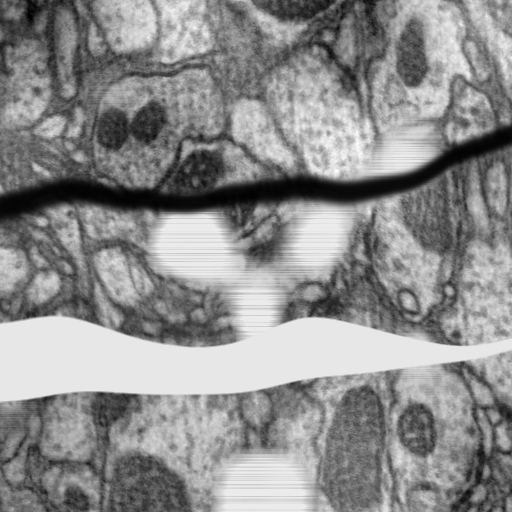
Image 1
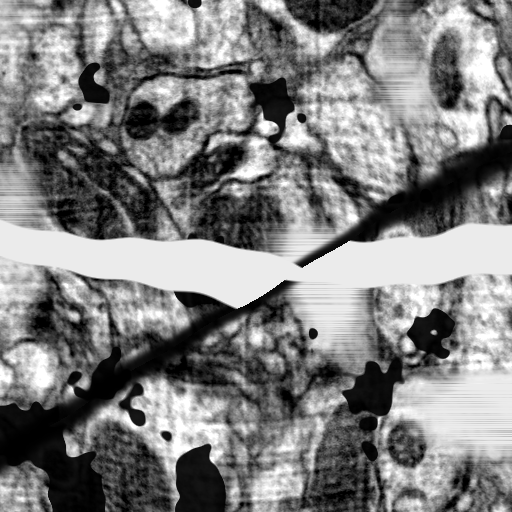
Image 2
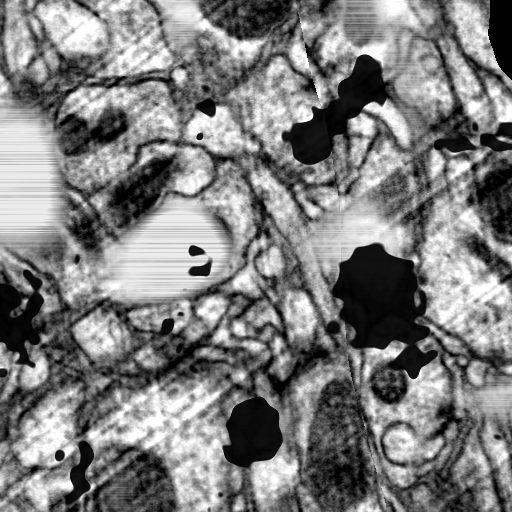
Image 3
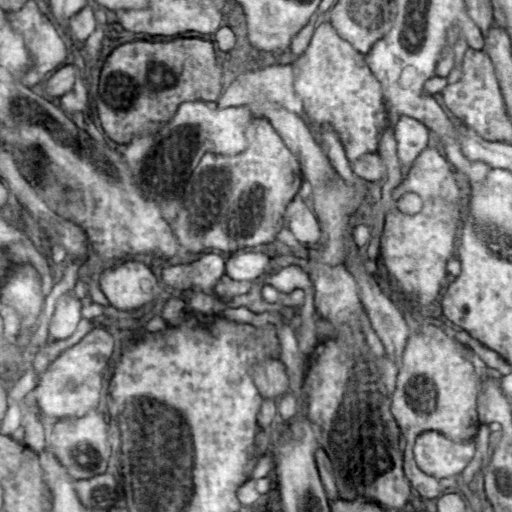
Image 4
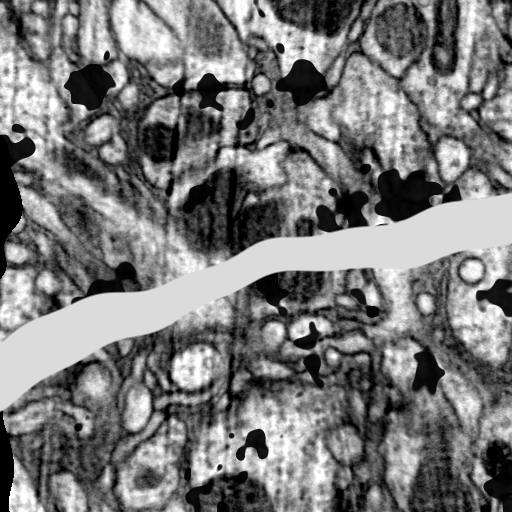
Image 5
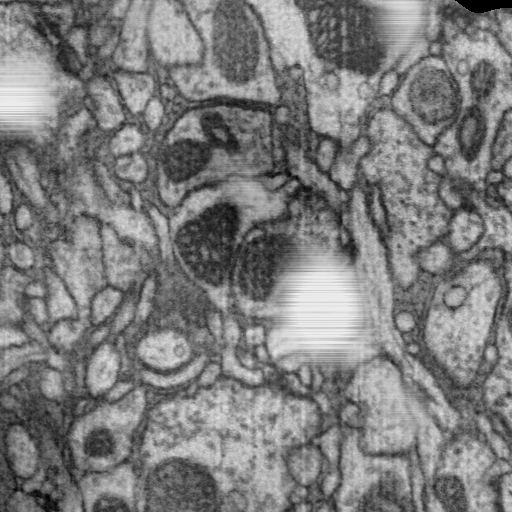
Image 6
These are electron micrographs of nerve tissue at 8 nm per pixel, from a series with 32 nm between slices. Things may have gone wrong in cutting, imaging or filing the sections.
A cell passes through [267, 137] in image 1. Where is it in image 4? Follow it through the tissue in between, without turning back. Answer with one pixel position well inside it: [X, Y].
[274, 83]

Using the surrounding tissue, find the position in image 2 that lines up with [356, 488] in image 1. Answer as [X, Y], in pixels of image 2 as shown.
[343, 503]

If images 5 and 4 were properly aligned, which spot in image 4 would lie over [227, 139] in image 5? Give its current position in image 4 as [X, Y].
[188, 93]

